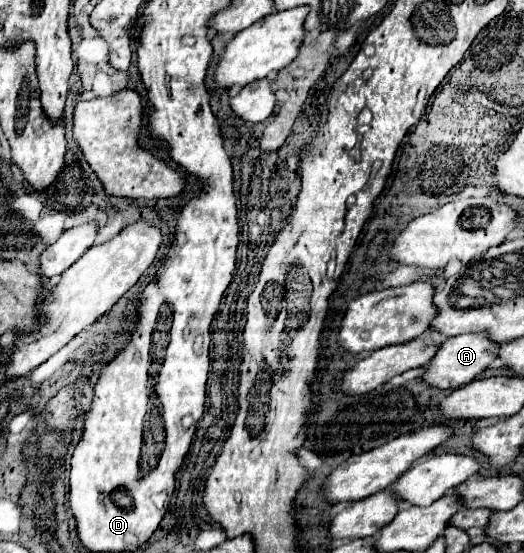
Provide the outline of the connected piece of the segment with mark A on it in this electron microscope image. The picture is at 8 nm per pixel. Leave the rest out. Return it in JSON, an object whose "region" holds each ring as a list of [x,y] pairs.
{"region":[[[461,334],[455,338],[447,338],[439,344],[439,352],[435,358],[427,364],[427,370],[423,374],[425,382],[437,388],[459,388],[469,382],[473,382],[477,376],[481,376],[483,370],[499,356],[499,346],[497,342],[491,342],[487,334]]]}

